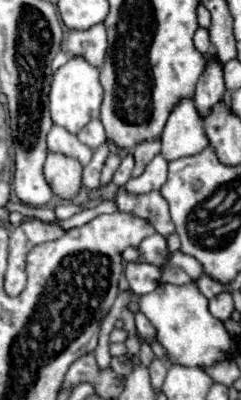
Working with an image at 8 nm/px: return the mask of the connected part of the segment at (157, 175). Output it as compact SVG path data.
M158 154L146 166L146 170L140 176L130 178L124 188L132 194L144 194L150 190L160 190L160 186L166 182L166 178L168 178L168 162L164 160L162 154Z

